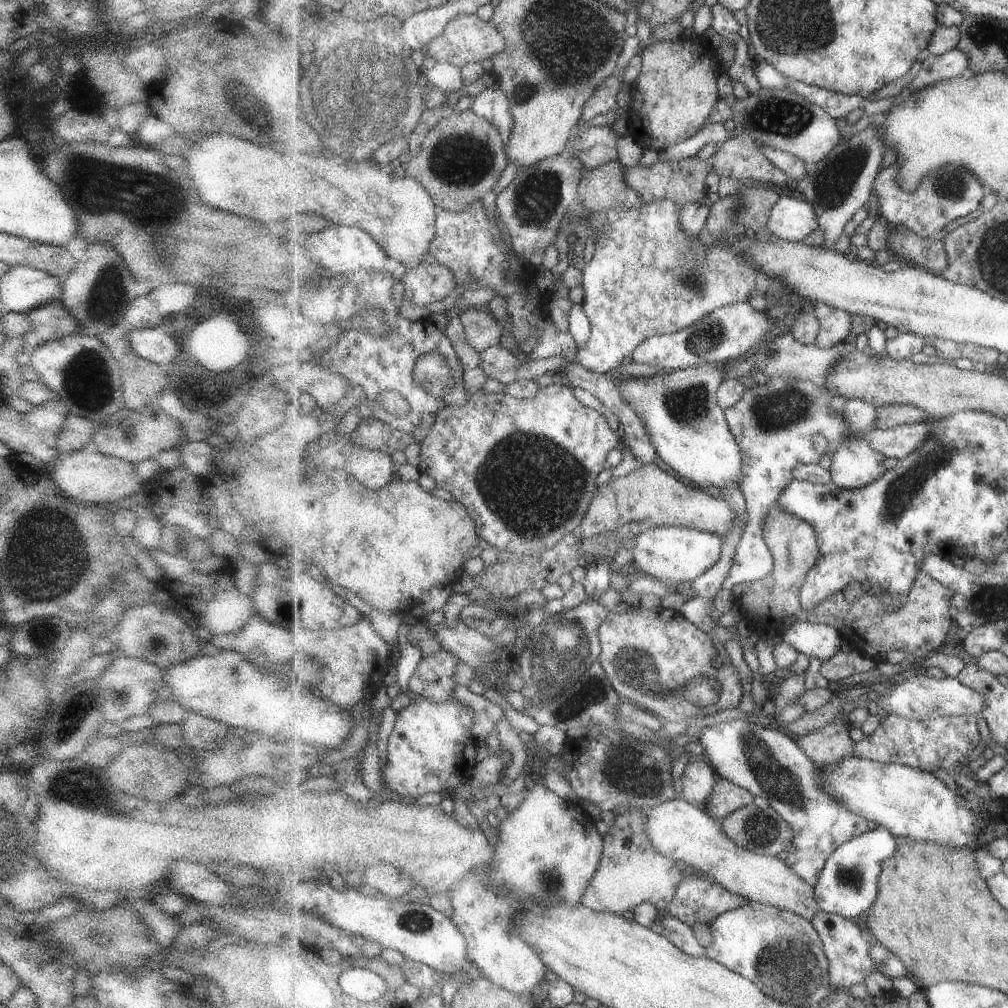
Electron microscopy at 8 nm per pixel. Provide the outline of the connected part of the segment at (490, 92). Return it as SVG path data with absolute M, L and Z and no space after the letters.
M497 85L486 86L486 89L475 95L470 110L494 123L506 143L511 140L514 114L511 110L510 98Z

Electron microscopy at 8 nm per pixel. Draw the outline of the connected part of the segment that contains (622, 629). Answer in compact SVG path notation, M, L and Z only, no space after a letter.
M641 606L634 607L628 611L618 613L617 611L611 611L605 622L598 628L598 635L602 642L602 653L598 658L598 661L605 669L609 680L612 682L613 688L620 694L621 700L627 700L634 702L639 706L645 707L655 711L659 716L662 716L667 721L681 721L686 718L699 718L707 714L715 714L719 710L727 710L730 708L737 708L741 702L743 702L743 686L741 686L741 677L737 669L733 667L730 660L724 659L724 662L720 662L721 655L718 654L718 647L716 646L712 636L705 632L702 628L699 628L695 623L692 623L689 619L685 618L682 611L668 608L660 608L654 611L647 610Z

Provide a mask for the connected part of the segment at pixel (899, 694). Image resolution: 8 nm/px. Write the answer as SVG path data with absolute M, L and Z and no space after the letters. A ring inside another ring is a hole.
M913 673L894 687L894 690L887 696L877 698L877 710L884 716L895 713L899 716L924 721L937 717L948 717L951 715L980 715L986 705L984 694L978 693L975 689L965 686L959 679L945 677L938 679L927 674Z

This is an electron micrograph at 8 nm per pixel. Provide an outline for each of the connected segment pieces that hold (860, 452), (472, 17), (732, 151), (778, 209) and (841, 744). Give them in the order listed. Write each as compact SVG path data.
M857 439L856 441L847 441L842 447L831 456L832 481L844 489L860 489L870 485L874 480L881 478L888 470L885 468L887 457L876 451L867 441Z
M460 14L451 20L443 34L434 38L425 48L437 63L451 63L463 68L502 53L506 49L506 37L502 31L497 30L489 21L481 20L477 14Z
M741 133L727 139L711 158L714 172L721 178L755 180L767 184L787 184L790 176L783 172L759 148L750 134Z
M781 197L765 226L773 235L790 241L804 241L819 227L818 214L811 202L791 197Z
M839 718L799 738L798 745L818 768L856 756L856 742L849 736L850 725Z

